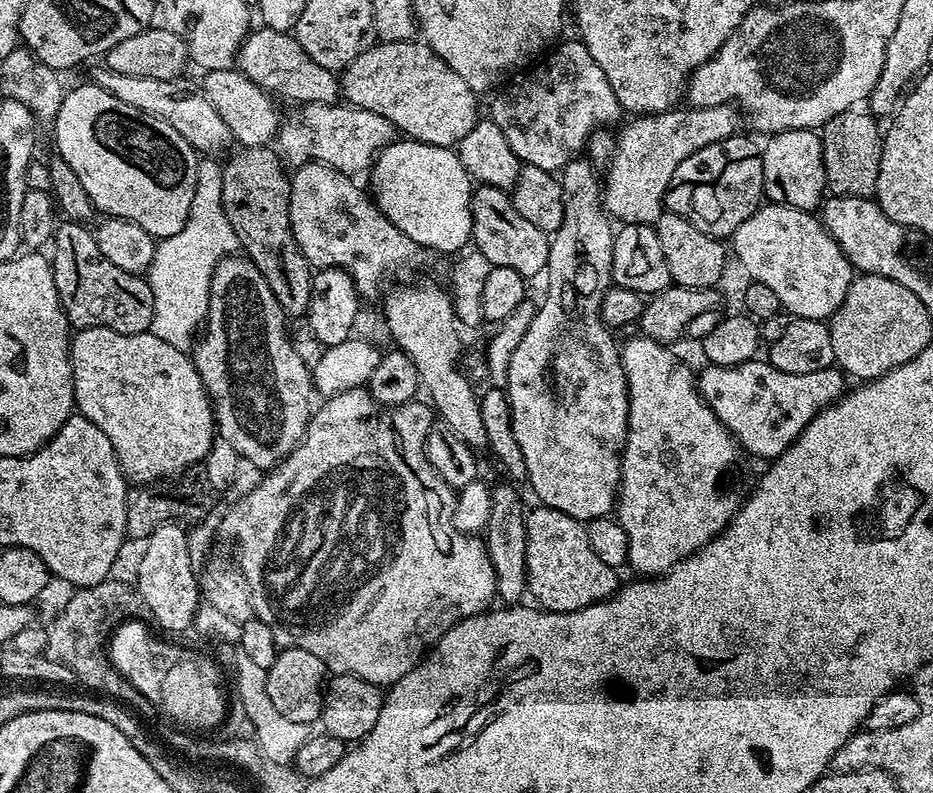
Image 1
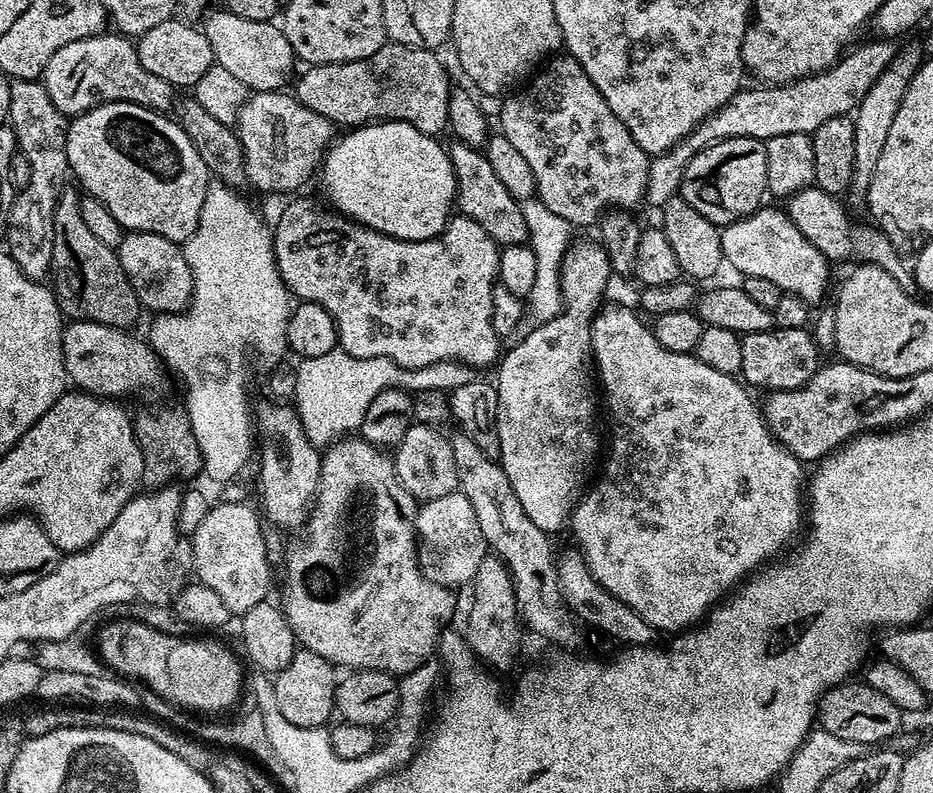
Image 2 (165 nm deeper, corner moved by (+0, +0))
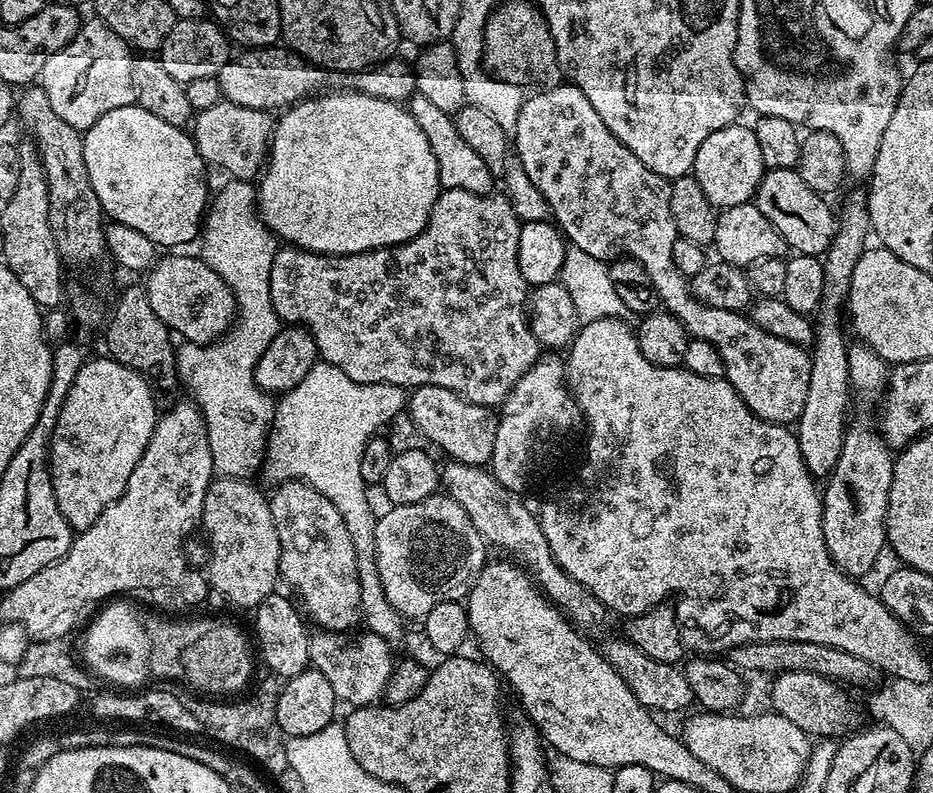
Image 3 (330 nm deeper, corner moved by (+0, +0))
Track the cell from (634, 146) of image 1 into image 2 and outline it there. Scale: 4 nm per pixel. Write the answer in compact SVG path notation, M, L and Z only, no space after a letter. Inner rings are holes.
M875 39L869 44L858 45L852 53L849 51L841 55L827 71L805 76L791 84L745 87L735 96L731 96L717 112L710 113L701 124L697 124L689 136L677 142L668 152L651 157L648 166L647 203L652 203L656 210L663 209L666 201L677 195L680 177L684 175L684 168L690 158L720 140L745 136L767 142L770 138L778 138L778 134L811 134L820 131L822 122L830 122L830 118L855 113L862 98L866 98L870 88L888 69L898 53L898 48L892 45L895 43L891 39Z

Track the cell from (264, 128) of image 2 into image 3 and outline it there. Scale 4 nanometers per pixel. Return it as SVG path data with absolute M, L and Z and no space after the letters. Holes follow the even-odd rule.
M220 99L210 110L196 112L190 124L190 135L202 159L209 165L225 168L229 177L255 181L261 175L272 142L274 116L271 111L254 110Z

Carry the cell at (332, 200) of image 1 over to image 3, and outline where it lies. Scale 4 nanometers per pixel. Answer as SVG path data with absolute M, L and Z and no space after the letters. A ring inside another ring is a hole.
M443 189L430 210L428 225L414 239L406 241L405 244L394 244L391 248L375 248L358 254L329 256L327 252L307 252L304 248L277 247L274 262L270 266L270 298L274 310L285 325L307 328L316 339L319 359L325 364L338 366L338 370L342 370L346 378L354 378L354 382L397 384L405 390L420 388L423 384L433 384L446 390L454 390L454 394L478 406L495 409L504 403L518 378L522 378L522 374L526 374L526 370L530 370L530 366L534 366L534 362L542 355L542 346L534 338L532 325L526 315L530 286L522 278L522 270L518 270L518 234L522 222L514 214L507 195L496 195L479 196L470 194L470 190Z

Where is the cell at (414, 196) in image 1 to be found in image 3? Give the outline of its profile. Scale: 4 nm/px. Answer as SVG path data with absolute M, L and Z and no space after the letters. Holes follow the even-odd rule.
M329 90L310 96L307 100L300 100L279 113L272 130L268 158L258 180L258 211L265 226L285 245L304 248L307 252L327 252L329 256L345 256L369 252L375 248L391 248L394 244L405 244L406 241L414 239L428 225L430 210L440 197L441 191L438 162L434 162L434 150L430 150L426 134L422 134L418 122L414 122L403 103L374 98L370 94L362 94L355 90Z

